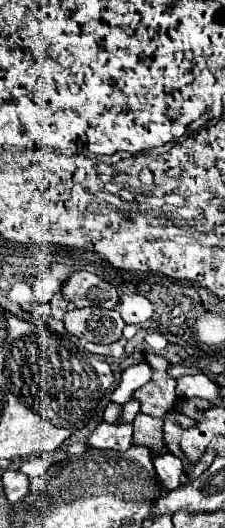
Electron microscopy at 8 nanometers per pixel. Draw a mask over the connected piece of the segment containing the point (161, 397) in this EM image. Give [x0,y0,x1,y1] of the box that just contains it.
[133,354,177,416]

